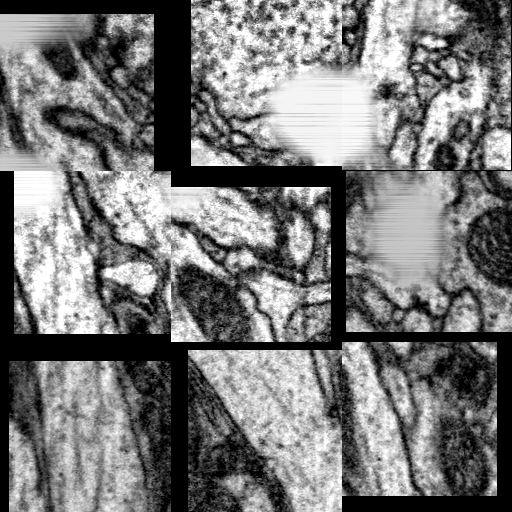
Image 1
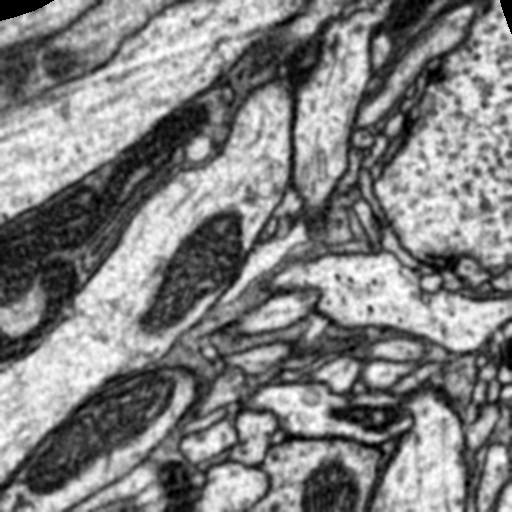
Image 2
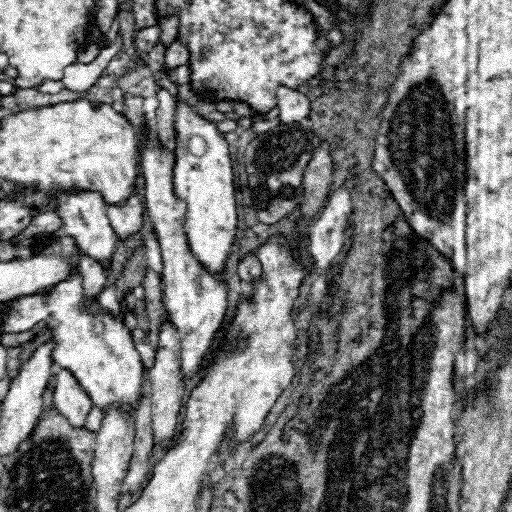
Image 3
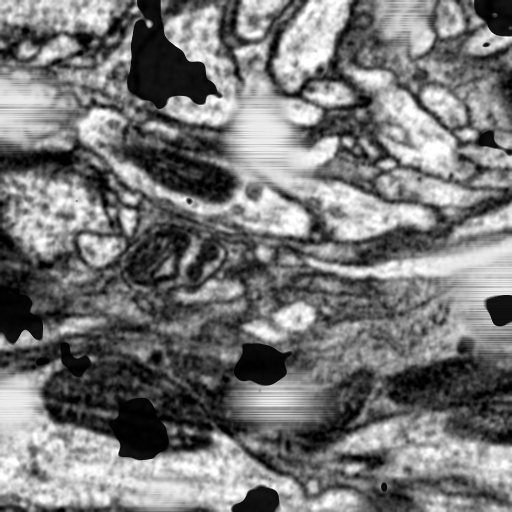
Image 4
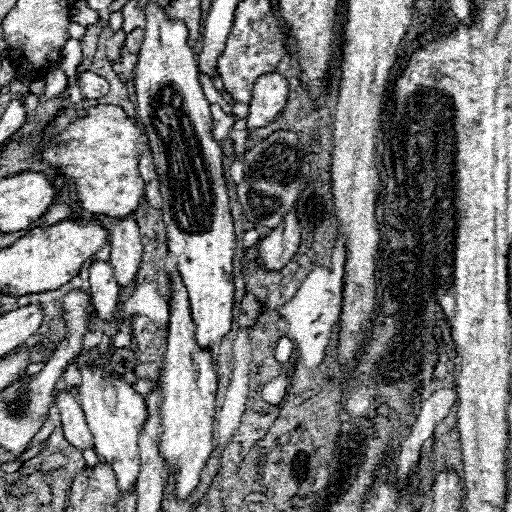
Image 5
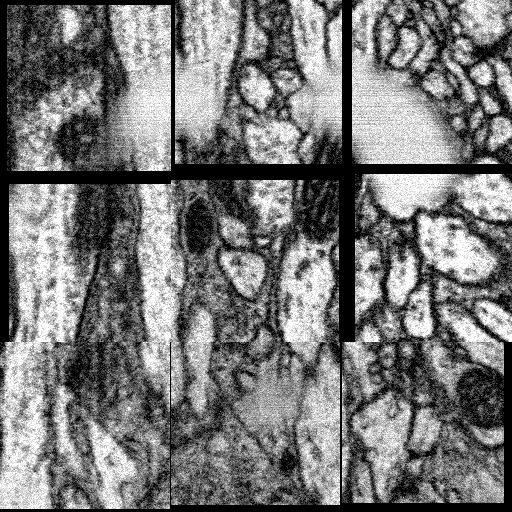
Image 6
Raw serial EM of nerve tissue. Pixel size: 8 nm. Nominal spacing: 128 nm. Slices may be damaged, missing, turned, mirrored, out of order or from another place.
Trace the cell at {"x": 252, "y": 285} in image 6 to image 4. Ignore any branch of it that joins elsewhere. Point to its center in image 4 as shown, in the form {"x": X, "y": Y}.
{"x": 231, "y": 287}

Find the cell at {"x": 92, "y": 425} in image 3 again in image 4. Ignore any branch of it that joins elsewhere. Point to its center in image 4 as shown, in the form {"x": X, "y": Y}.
{"x": 467, "y": 134}

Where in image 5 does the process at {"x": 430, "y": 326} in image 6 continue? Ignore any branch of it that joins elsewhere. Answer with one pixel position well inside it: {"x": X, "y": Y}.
{"x": 105, "y": 293}

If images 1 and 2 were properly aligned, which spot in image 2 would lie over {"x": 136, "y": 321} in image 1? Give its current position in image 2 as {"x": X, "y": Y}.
{"x": 146, "y": 151}

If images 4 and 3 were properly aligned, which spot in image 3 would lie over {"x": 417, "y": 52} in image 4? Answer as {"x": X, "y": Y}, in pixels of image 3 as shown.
{"x": 23, "y": 373}

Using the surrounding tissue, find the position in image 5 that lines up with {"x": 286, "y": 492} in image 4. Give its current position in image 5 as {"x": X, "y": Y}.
{"x": 480, "y": 333}

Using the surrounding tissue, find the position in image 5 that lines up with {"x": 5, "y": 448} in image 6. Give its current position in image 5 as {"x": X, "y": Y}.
{"x": 504, "y": 451}

